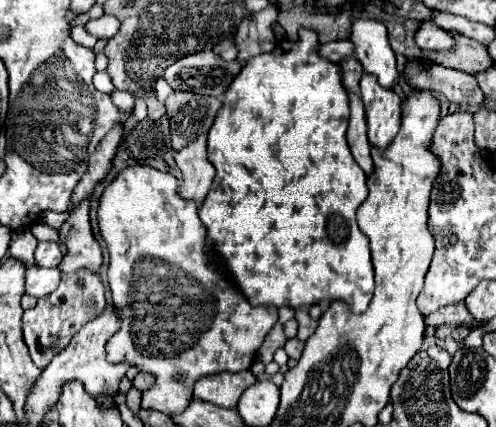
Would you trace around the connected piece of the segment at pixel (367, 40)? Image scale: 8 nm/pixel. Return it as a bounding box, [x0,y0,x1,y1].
[350,18,396,88]

